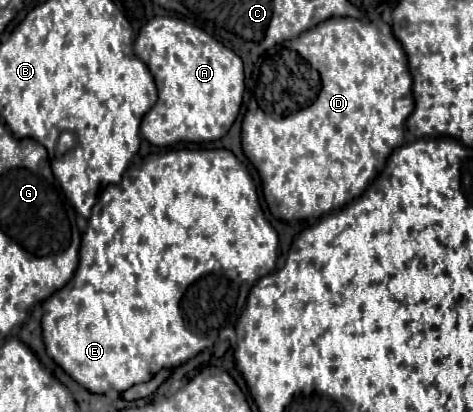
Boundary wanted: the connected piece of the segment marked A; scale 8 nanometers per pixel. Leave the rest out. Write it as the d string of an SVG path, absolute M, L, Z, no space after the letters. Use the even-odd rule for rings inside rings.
M153 17L141 31L135 41L135 57L141 59L151 75L155 77L159 99L151 107L151 111L141 121L141 135L157 145L157 147L173 147L179 143L205 143L205 141L217 141L235 123L241 101L243 101L243 61L239 55L235 55L231 49L227 49L223 43L215 41L211 35L207 35L203 29L189 25L177 17Z

